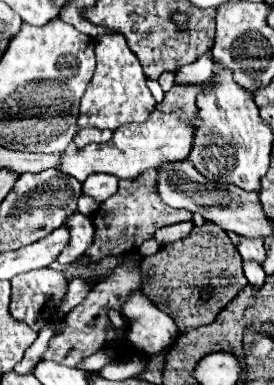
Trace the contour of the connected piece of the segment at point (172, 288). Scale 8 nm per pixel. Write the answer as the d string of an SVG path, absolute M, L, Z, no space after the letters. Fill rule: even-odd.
M194 228L188 238L164 246L150 256L150 260L154 260L158 268L154 268L152 282L148 288L144 288L144 294L176 320L180 332L210 324L218 312L248 284L238 248L220 228L218 232L198 232Z

